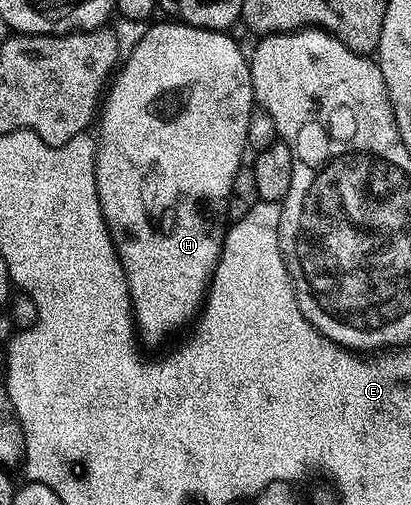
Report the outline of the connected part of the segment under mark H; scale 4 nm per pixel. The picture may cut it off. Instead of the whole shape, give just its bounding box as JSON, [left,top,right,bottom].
[96,20,256,343]

